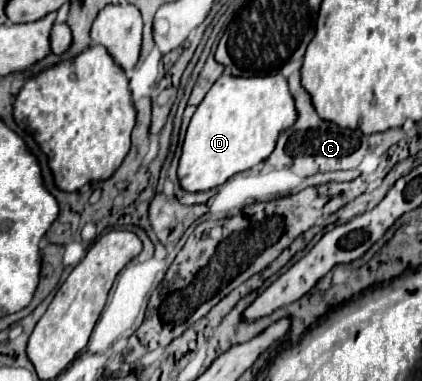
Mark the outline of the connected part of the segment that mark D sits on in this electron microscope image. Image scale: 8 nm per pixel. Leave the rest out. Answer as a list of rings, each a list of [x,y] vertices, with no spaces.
[[[225,68],[222,75],[200,102],[184,138],[178,178],[180,186],[188,192],[212,190],[224,184],[232,174],[248,170],[266,160],[276,148],[278,134],[290,128],[298,118],[294,98],[290,96],[286,78],[282,74],[244,78],[230,76],[231,70]]]

